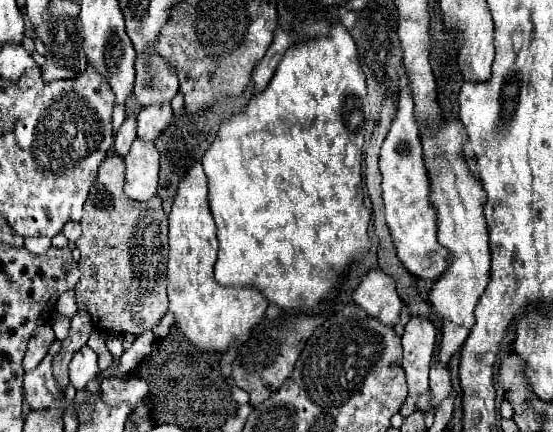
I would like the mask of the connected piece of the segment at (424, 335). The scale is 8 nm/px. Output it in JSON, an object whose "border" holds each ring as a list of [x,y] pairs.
{"border":[[[411,318],[405,324],[403,334],[403,370],[407,374],[409,396],[401,408],[401,416],[409,416],[417,410],[417,398],[429,390],[429,364],[435,350],[437,330],[431,320]]]}

